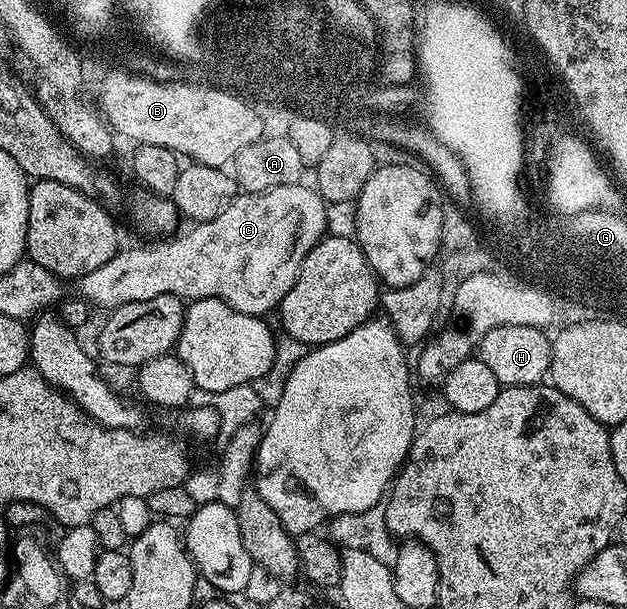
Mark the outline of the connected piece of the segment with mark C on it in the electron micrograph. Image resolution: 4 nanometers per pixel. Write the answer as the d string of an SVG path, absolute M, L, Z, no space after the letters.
M301 183L291 185L290 187L274 187L265 193L246 193L241 192L233 201L226 206L222 211L222 215L214 215L214 219L202 221L191 226L192 230L189 233L180 231L171 239L156 239L152 245L136 245L133 249L121 248L113 257L106 259L106 263L102 263L102 267L94 267L94 271L90 271L86 275L75 278L76 285L75 296L88 302L89 306L96 307L101 305L104 311L111 311L122 307L126 303L134 303L135 301L145 301L146 299L158 299L158 295L174 295L181 299L187 299L189 302L197 301L198 299L218 299L225 301L230 307L234 307L243 313L249 313L255 317L268 315L268 312L275 310L283 297L294 287L296 277L300 274L302 263L306 259L306 255L310 255L310 251L319 241L326 235L324 229L328 225L329 206L326 204L323 197L316 192L315 188L309 187L307 184Z

